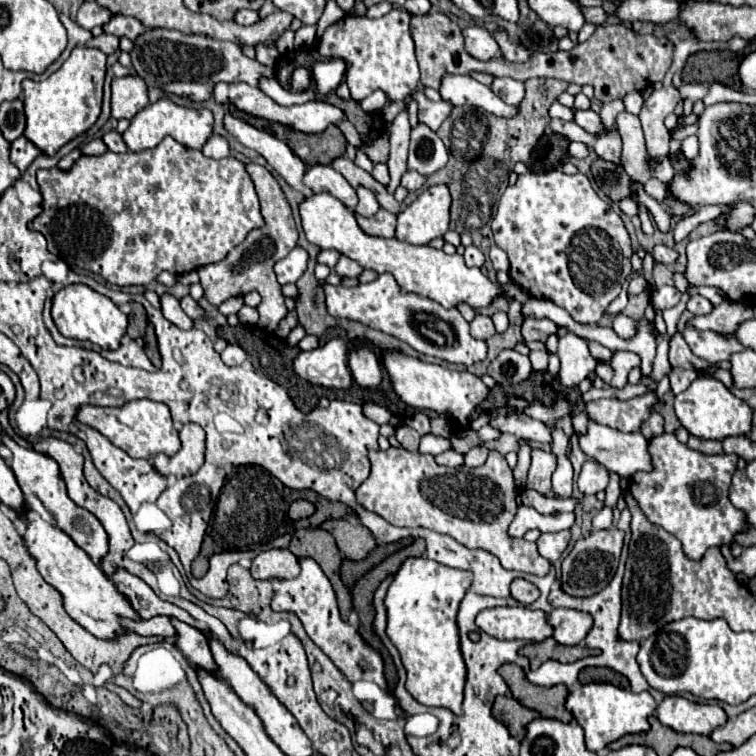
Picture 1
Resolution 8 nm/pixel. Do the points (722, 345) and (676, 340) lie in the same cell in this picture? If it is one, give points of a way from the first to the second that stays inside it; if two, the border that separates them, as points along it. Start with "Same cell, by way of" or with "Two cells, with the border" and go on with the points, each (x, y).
Two cells, with the border (682, 334), (695, 356), (704, 358), (712, 363), (729, 361)

